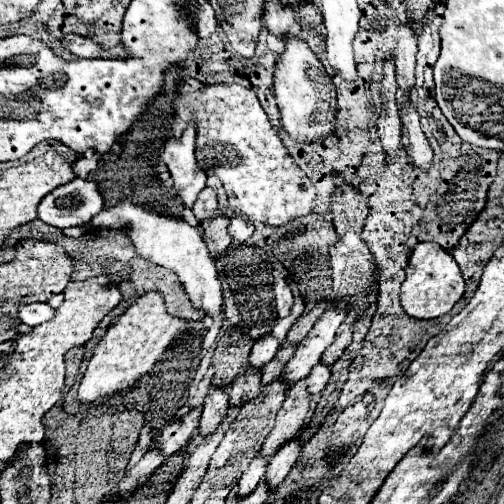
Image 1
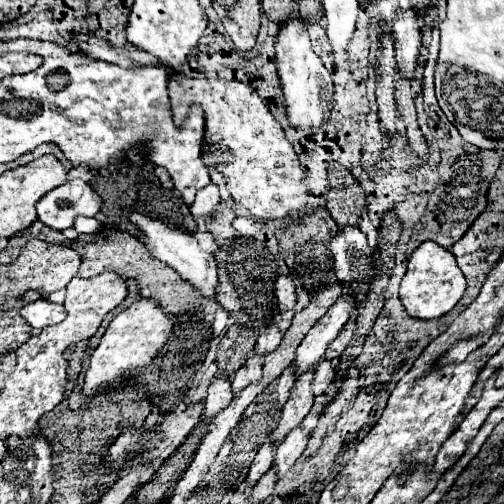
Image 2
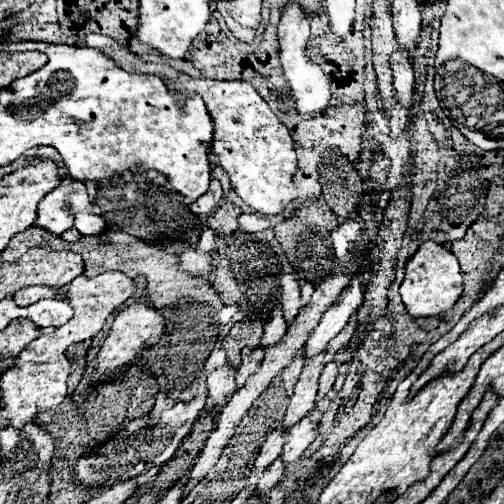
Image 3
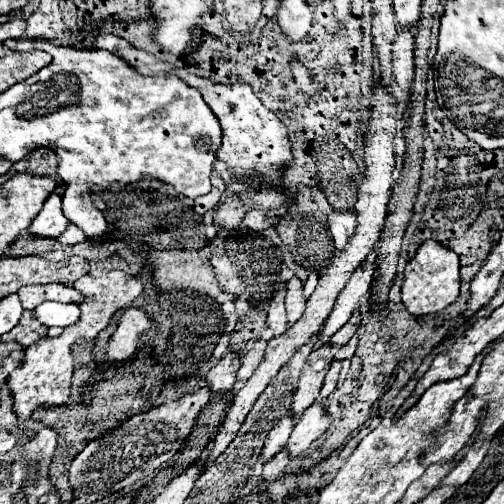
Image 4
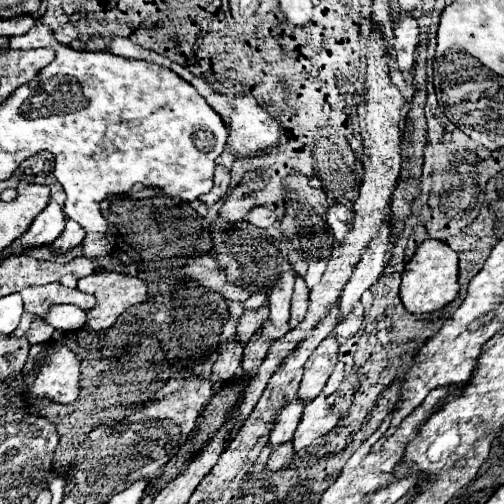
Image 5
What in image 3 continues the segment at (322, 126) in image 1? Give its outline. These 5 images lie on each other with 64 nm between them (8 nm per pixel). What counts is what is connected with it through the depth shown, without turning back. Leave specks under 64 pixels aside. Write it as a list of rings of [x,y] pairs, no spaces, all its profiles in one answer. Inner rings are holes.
[[[290,2],[282,10],[282,18],[278,24],[278,42],[280,42],[280,64],[286,82],[290,84],[290,94],[296,102],[296,114],[298,116],[316,116],[324,112],[330,100],[330,80],[324,74],[322,66],[312,62],[312,58],[306,56],[306,46],[308,46],[308,36],[310,36],[310,24],[300,10],[296,2]]]

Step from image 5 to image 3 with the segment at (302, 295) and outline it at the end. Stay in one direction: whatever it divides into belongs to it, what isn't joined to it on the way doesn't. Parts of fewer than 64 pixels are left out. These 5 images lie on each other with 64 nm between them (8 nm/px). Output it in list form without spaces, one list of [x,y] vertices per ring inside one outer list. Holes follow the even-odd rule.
[[[286,274],[280,280],[280,304],[284,312],[284,320],[290,324],[294,316],[300,310],[300,290],[298,290],[298,280],[294,274]]]

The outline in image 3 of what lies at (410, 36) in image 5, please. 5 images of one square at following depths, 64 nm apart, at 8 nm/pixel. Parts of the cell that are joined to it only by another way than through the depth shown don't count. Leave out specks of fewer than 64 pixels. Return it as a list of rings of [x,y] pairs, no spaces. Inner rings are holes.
[[[394,50],[392,54],[392,72],[394,72],[394,92],[398,98],[398,104],[404,110],[410,110],[412,106],[412,92],[414,92],[414,72],[408,56],[400,50]]]

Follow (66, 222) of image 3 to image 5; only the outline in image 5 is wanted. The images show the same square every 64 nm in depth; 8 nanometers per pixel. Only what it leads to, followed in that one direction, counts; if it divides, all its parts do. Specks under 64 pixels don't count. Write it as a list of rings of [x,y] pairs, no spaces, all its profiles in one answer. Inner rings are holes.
[[[50,200],[48,206],[34,218],[28,232],[12,242],[10,254],[22,254],[24,248],[52,244],[62,234],[64,224],[66,224],[66,218],[64,218],[62,206],[54,200]]]

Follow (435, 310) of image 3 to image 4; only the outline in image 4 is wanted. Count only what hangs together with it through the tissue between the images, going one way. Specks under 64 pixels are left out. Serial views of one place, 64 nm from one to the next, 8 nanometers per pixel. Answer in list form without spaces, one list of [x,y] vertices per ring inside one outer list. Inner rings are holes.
[[[426,240],[420,244],[416,256],[406,264],[402,280],[402,302],[412,316],[436,314],[448,308],[460,292],[460,264],[456,252],[442,246],[436,240]]]

